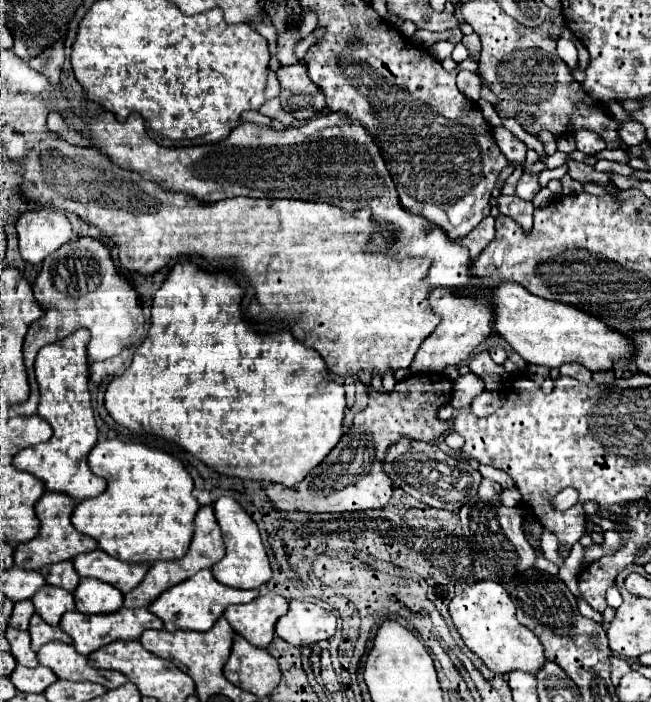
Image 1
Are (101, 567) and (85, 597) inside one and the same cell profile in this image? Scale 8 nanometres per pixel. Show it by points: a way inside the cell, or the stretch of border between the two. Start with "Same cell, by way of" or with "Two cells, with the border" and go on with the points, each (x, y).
Two cells, with the border (81, 577), (95, 578), (102, 582), (107, 582), (125, 595)

